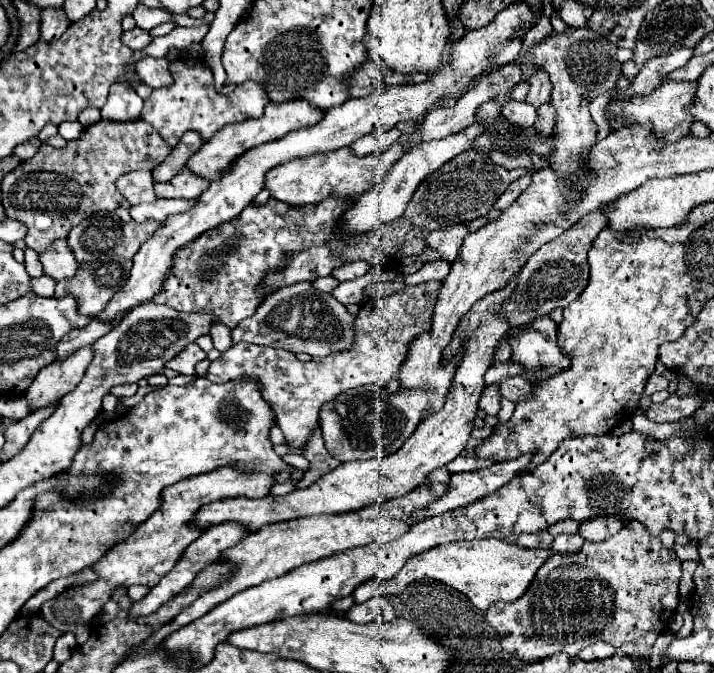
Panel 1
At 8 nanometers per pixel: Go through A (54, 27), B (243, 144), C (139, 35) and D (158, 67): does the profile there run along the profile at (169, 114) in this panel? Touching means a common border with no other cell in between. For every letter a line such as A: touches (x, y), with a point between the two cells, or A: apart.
A: apart
B: touches (239, 122)
C: apart
D: touches (171, 74)

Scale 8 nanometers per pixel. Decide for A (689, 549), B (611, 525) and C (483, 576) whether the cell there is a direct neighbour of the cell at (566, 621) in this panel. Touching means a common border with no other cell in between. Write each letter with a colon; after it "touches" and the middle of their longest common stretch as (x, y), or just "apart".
A: touches (677, 556)
B: touches (608, 538)
C: touches (524, 592)

